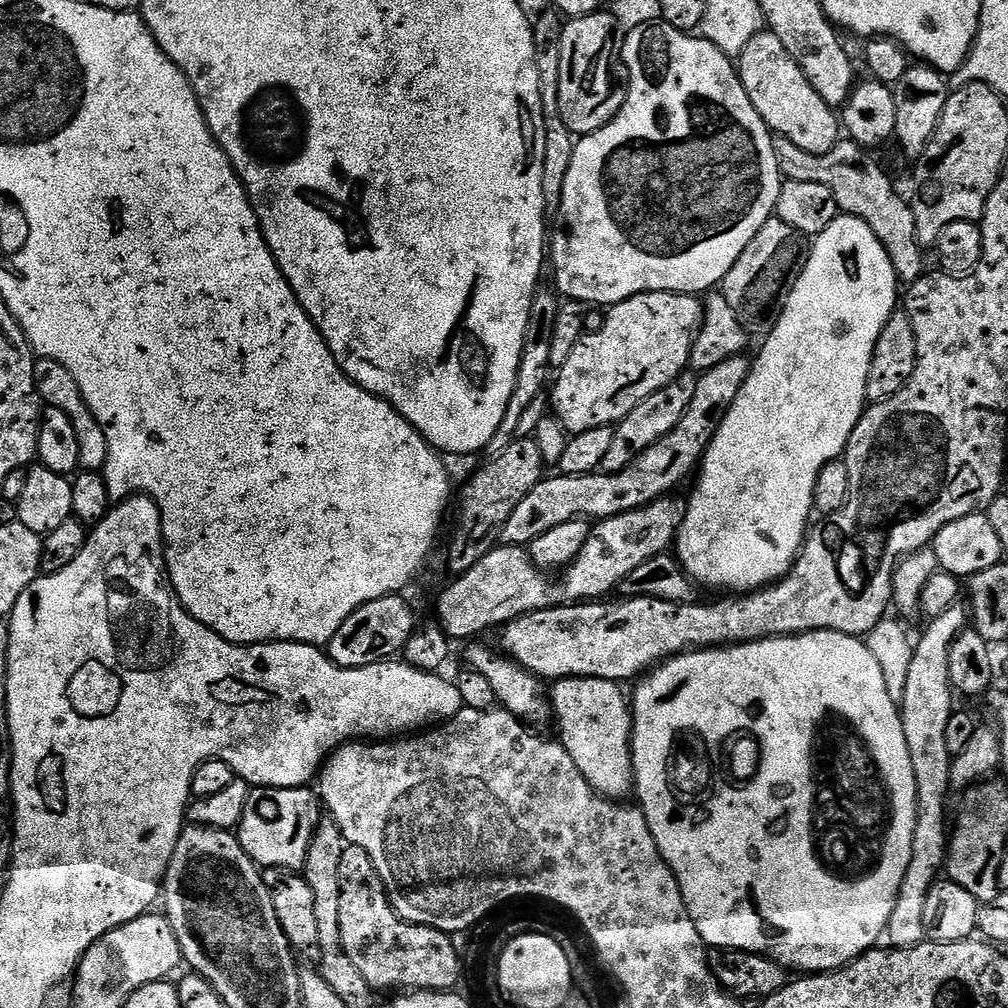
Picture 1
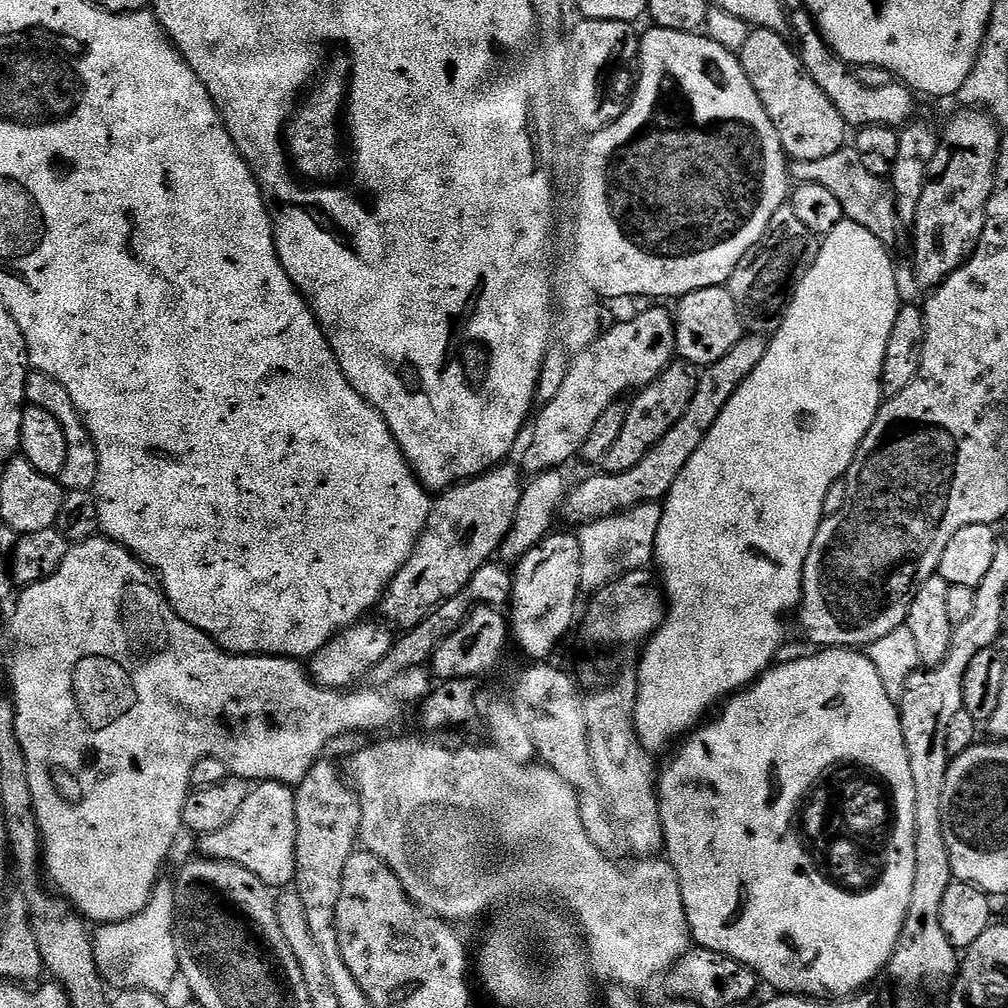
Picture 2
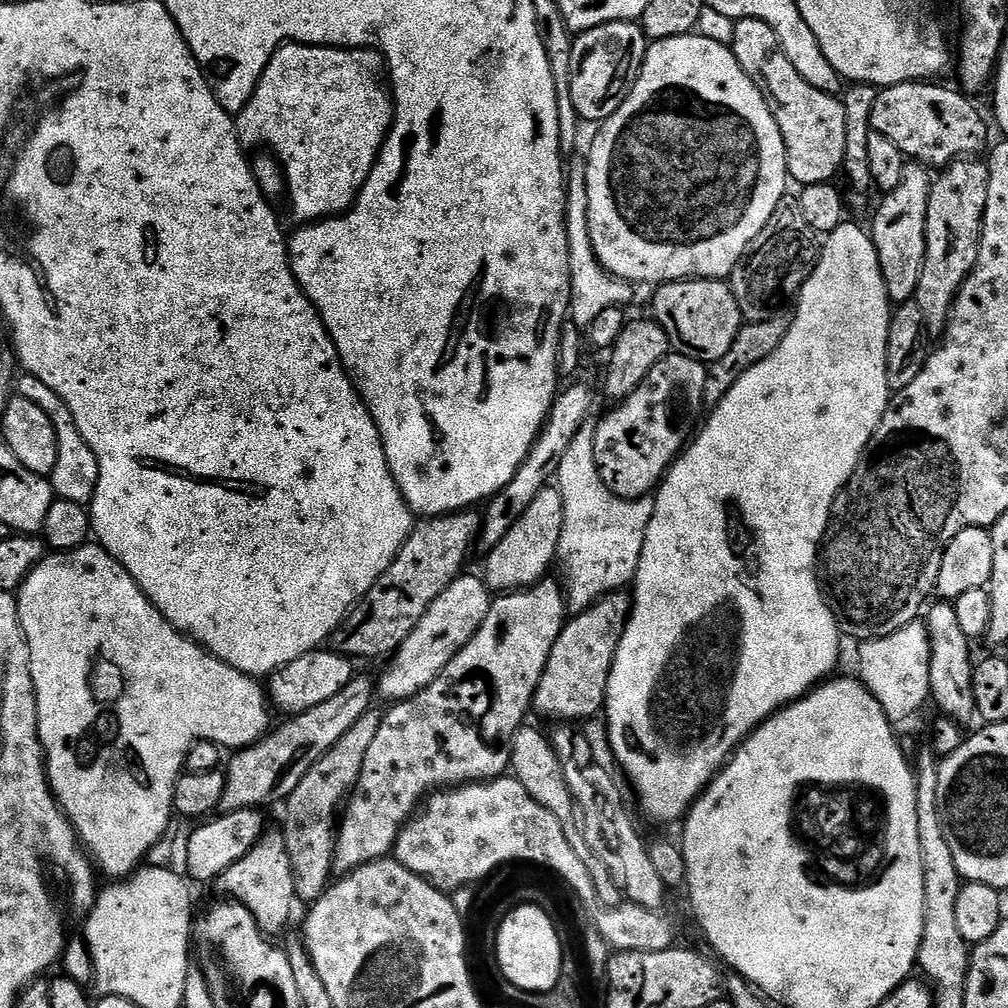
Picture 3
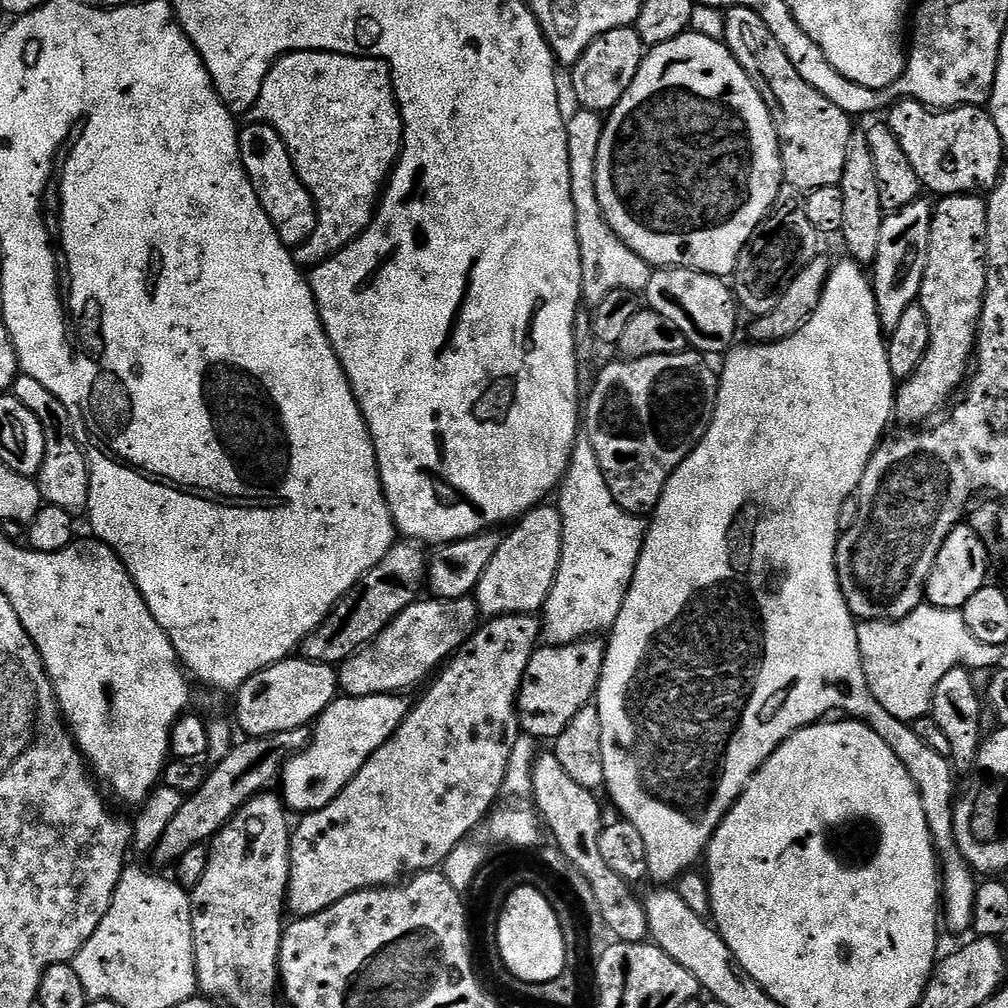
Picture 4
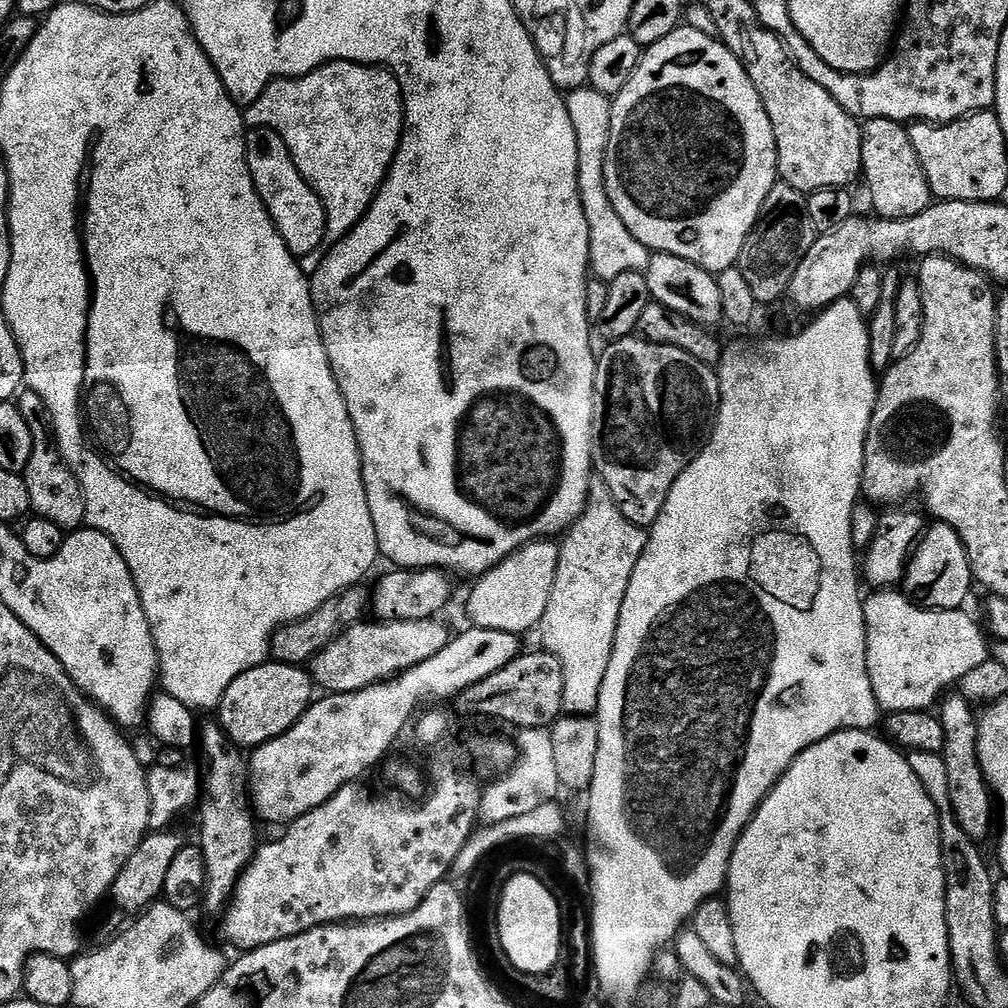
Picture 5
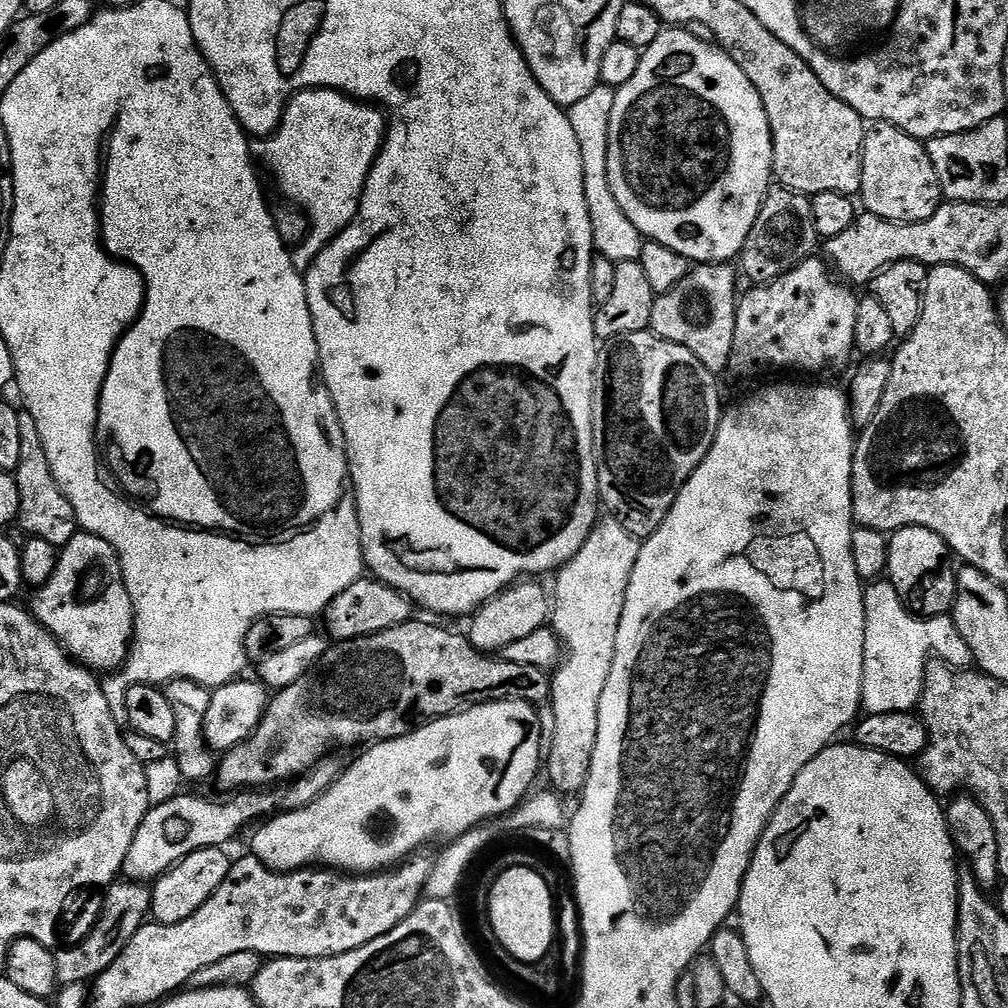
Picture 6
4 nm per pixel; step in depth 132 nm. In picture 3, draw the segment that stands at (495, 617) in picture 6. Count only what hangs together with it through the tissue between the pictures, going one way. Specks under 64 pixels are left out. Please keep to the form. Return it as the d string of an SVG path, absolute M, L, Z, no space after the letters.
M549 486L526 506L522 518L514 522L510 534L494 546L492 552L487 553L482 571L482 579L493 593L519 592L522 588L529 588L539 580L549 575L548 567L555 565L558 560L558 542L562 538L562 522L564 521L564 507L559 488Z

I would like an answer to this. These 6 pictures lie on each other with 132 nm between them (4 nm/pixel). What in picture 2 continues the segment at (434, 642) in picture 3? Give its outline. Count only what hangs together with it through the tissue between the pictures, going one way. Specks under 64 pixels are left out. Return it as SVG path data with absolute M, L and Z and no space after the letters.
M477 606L469 612L462 626L450 634L432 655L430 671L437 681L471 680L476 676L488 676L500 664L504 651L510 648L510 624L505 613L498 608Z

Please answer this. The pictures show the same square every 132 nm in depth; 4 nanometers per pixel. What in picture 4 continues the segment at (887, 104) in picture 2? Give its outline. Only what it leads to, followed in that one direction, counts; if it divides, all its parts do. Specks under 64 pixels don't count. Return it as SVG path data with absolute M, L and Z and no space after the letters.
M901 98L891 105L888 114L886 122L890 130L894 130L894 138L898 138L906 158L910 158L910 166L914 166L914 174L918 174L921 185L927 191L929 188L930 191L936 192L937 197L963 196L980 194L995 186L1000 167L1006 162L1004 156L1006 142L1002 134L998 134L998 126L987 107L967 104L961 108L933 110L917 100Z

